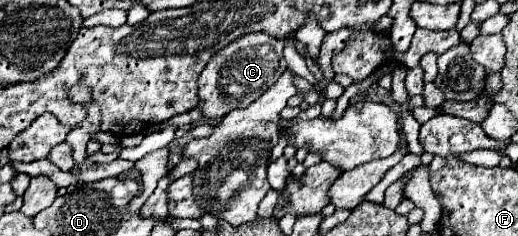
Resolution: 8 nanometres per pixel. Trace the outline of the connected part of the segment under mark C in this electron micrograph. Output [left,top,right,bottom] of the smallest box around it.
[199,32,285,120]

